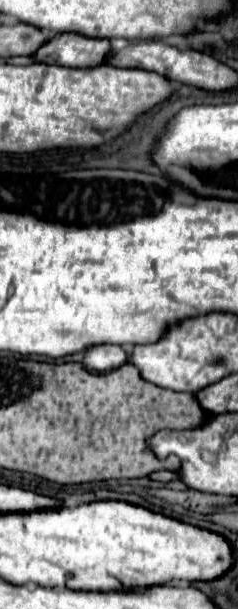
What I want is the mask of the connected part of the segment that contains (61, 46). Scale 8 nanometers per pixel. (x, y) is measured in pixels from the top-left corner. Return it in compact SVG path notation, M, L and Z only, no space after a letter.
M64 33L52 37L34 55L40 63L56 63L62 67L86 67L106 63L106 53L112 45L108 39L92 39L76 33Z

